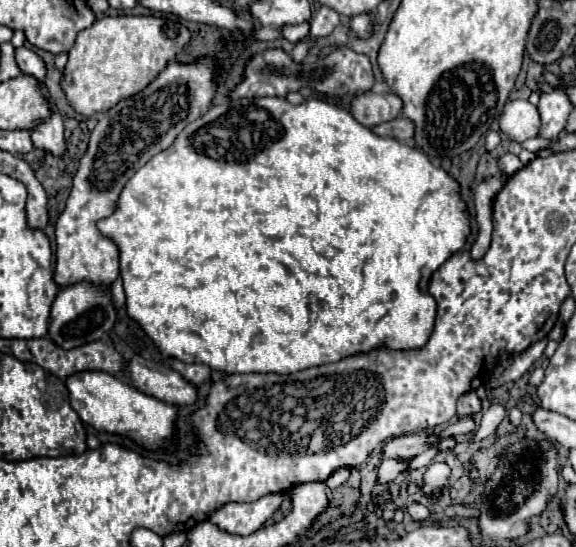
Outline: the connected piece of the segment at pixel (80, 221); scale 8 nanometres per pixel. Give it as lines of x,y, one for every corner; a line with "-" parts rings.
208,57
192,65
170,63
146,89
120,101
100,117
74,177
66,209
56,223
54,281
58,287
82,281
110,287
116,281
118,247
98,231
96,221
114,213
118,195
136,169
158,151
168,149
190,121
208,111
214,97
214,79
214,61

